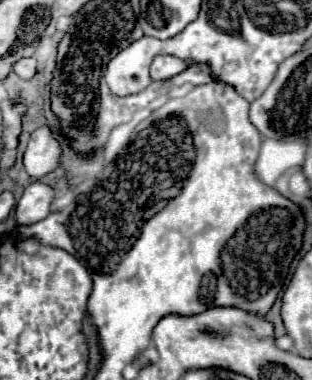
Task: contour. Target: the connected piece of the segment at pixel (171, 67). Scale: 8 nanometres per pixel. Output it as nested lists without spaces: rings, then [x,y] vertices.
[[[155,56],[151,62],[151,78],[153,80],[167,80],[171,76],[175,76],[177,72],[183,72],[187,68],[187,64],[181,58],[175,56]]]

